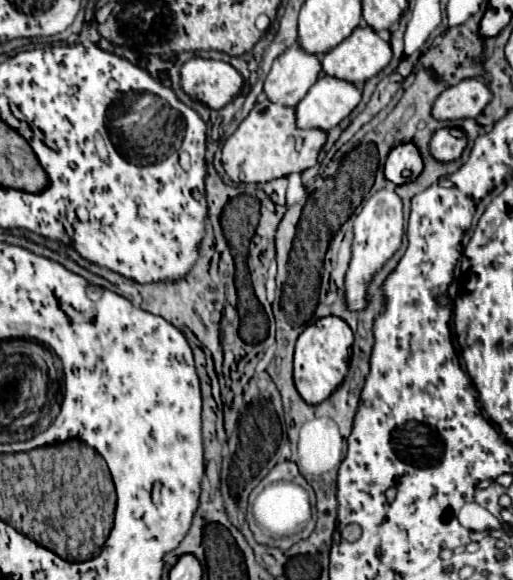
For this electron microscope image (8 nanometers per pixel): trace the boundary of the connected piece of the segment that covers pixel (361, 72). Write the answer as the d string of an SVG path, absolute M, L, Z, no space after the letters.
M363 24L363 26L357 26L353 30L353 34L349 38L345 38L341 44L337 44L335 48L331 48L321 64L323 64L323 70L325 74L329 76L337 76L337 78L343 78L343 80L353 80L355 84L365 84L369 78L373 78L377 72L381 72L391 60L391 46L389 42L385 42L371 26Z

